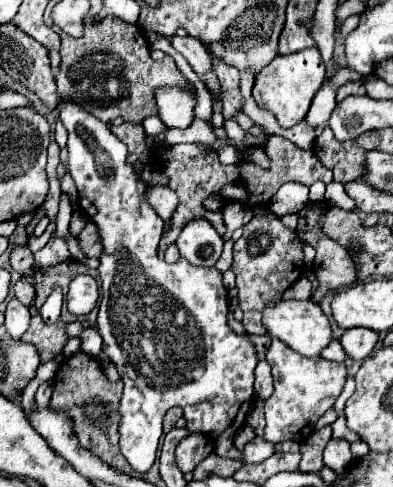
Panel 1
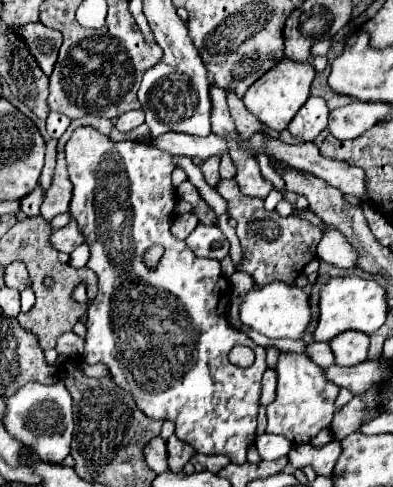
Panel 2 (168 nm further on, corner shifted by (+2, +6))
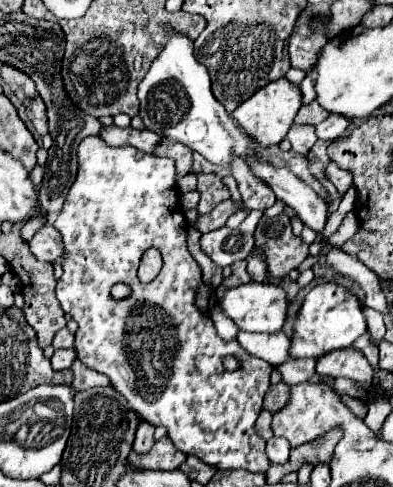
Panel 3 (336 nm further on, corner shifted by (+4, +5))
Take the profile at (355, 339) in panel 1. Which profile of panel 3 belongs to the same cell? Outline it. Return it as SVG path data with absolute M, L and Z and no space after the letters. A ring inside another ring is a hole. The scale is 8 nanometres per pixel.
M337 349L331 351L327 355L323 355L321 359L317 359L317 367L315 371L319 375L327 375L327 377L349 377L353 381L359 383L369 383L373 379L373 369L369 365L369 361L365 359L365 355L357 349Z

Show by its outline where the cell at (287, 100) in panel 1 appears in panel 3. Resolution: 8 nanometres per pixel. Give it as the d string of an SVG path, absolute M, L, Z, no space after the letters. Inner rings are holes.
M279 79L271 81L271 85L265 85L243 105L239 105L239 109L233 111L233 119L261 147L273 147L285 139L299 109L301 109L301 91L295 85L291 85L287 79Z

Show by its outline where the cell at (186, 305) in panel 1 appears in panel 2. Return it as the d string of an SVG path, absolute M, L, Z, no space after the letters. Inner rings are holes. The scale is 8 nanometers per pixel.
M83 126L83 128L75 128L69 142L65 144L65 160L67 160L67 170L69 170L69 178L73 182L73 200L71 200L71 206L69 206L69 212L71 216L77 220L79 224L79 230L81 234L85 236L85 242L91 250L91 258L87 262L87 266L99 276L99 292L97 292L97 298L93 300L93 304L89 306L89 312L87 312L87 338L85 338L85 352L83 352L83 360L87 364L97 364L97 362L103 362L109 366L109 372L111 372L111 378L115 380L115 384L123 390L127 390L137 408L141 408L141 412L151 418L151 420L157 420L157 418L165 418L165 420L173 420L177 424L177 436L185 442L189 442L197 452L201 454L225 454L231 458L233 464L243 464L247 462L245 454L247 454L247 446L251 442L255 442L255 426L257 426L257 412L259 412L259 392L261 392L261 376L263 372L267 370L267 364L265 364L265 348L263 346L257 346L245 332L233 328L227 320L227 306L229 306L229 298L231 296L231 290L229 290L229 282L227 278L221 274L221 264L217 260L207 260L207 258L197 258L183 242L177 242L173 236L171 236L171 224L173 224L173 204L175 204L175 192L173 192L173 184L171 184L171 172L173 172L173 160L171 160L171 154L169 152L161 152L159 148L151 148L143 142L131 142L131 140L125 140L125 142L113 142L109 136L103 136L97 128L93 126ZM151 246L163 246L165 248L165 254L161 256L159 260L159 266L155 268L149 268L145 262L143 262L143 256L145 252L151 248ZM235 344L243 344L243 346L249 346L255 350L255 362L253 366L249 368L241 368L241 366L235 366L229 362L229 352Z

